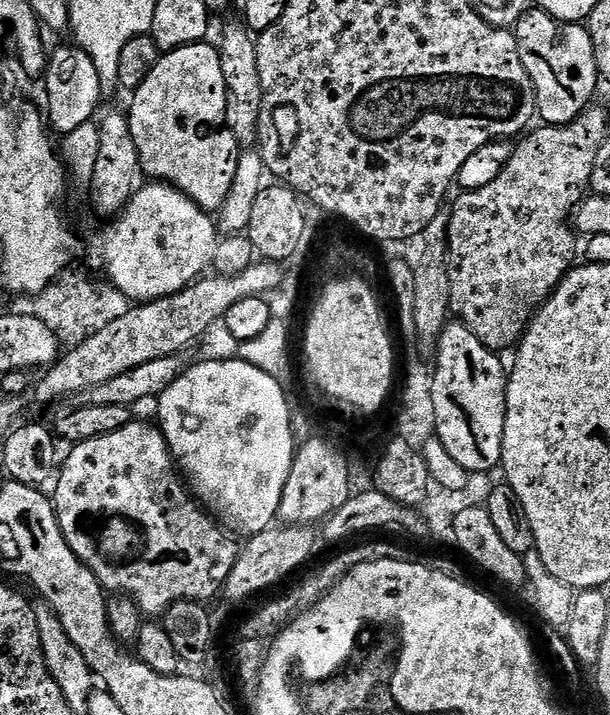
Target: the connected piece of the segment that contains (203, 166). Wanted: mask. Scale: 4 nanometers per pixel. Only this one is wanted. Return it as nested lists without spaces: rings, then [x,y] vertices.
[[[212,46],[204,47],[189,47],[186,55],[192,61],[184,60],[181,64],[179,51],[165,51],[153,65],[150,74],[134,89],[136,97],[132,100],[132,109],[127,109],[126,115],[143,175],[175,188],[205,213],[212,214],[212,211],[215,213],[222,209],[231,194],[239,155],[236,140],[225,125],[229,95],[222,76],[220,55]]]

